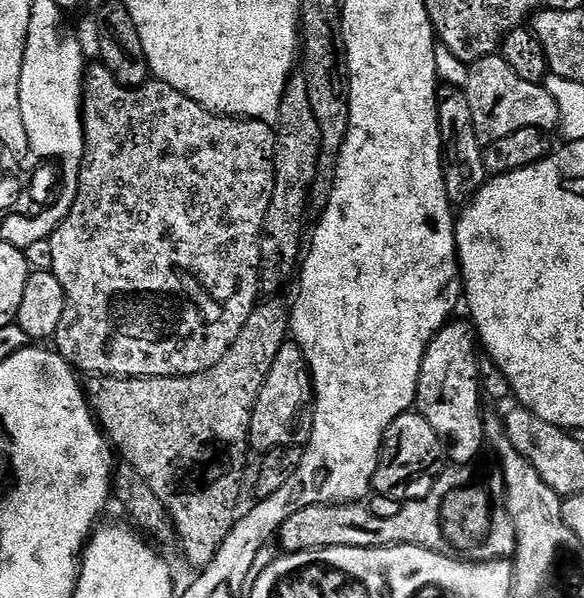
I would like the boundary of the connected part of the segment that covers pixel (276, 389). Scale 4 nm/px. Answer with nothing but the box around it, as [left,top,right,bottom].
[249,340,315,452]

